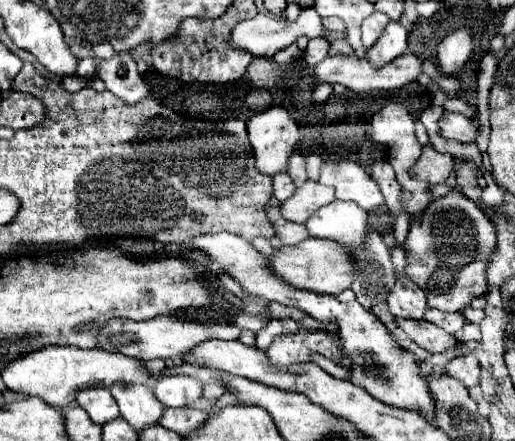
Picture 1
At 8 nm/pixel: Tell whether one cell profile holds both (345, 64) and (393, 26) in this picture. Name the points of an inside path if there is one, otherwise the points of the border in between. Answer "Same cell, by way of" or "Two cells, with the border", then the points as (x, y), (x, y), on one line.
Two cells, with the border (365, 56), (368, 63), (374, 69), (381, 69), (394, 61), (394, 59), (400, 57), (400, 55), (407, 54), (408, 51)

